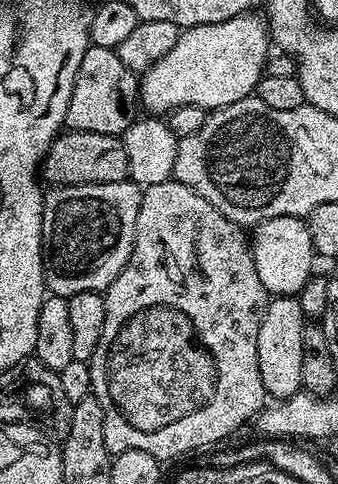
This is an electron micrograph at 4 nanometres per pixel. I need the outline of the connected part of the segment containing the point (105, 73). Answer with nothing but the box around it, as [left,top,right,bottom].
[65,46,138,136]

